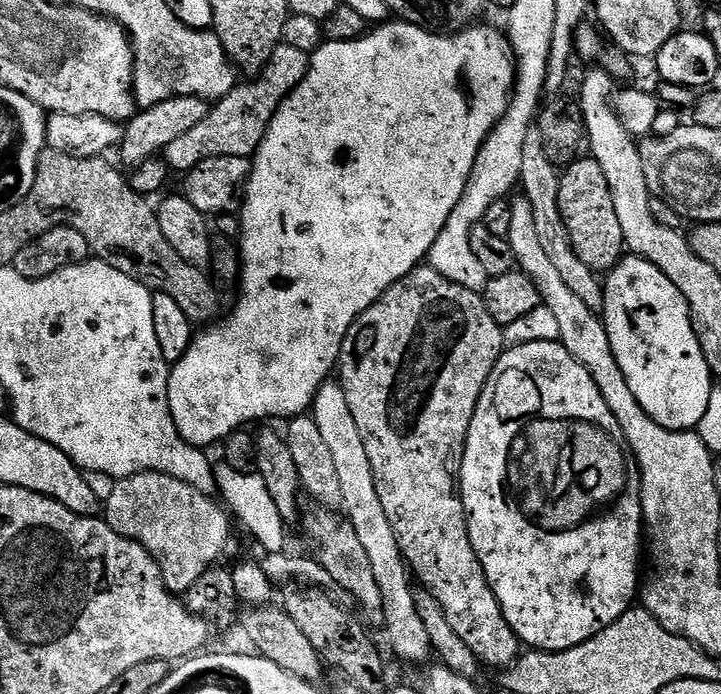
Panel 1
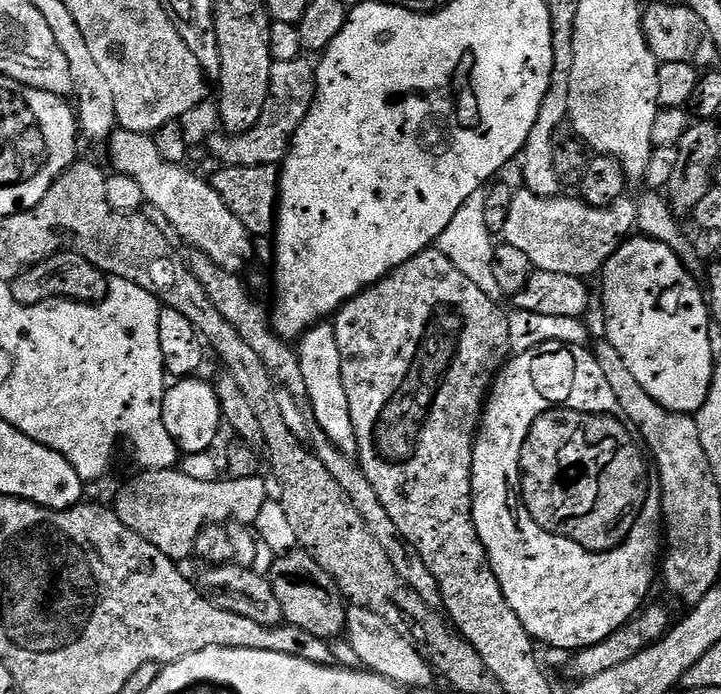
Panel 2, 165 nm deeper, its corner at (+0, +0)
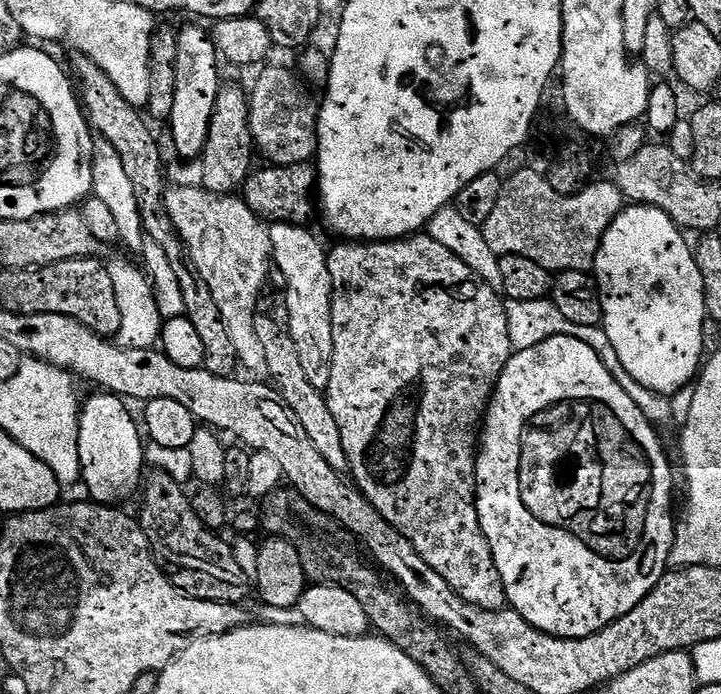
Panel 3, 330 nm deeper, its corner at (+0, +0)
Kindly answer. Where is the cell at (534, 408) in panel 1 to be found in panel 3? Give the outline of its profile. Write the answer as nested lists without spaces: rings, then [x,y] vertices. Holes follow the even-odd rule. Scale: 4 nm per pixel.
[[[555,336],[538,346],[530,346],[530,350],[513,352],[512,357],[506,362],[506,370],[502,370],[502,374],[498,378],[492,393],[492,402],[488,405],[487,413],[482,421],[482,435],[478,441],[476,457],[476,509],[482,526],[482,534],[486,534],[486,542],[490,542],[490,550],[494,554],[494,566],[498,566],[498,574],[502,574],[502,586],[506,590],[506,598],[511,611],[526,618],[526,622],[530,622],[530,626],[558,638],[586,638],[590,634],[602,630],[606,625],[612,624],[618,618],[630,614],[630,610],[634,610],[634,606],[638,606],[638,602],[642,602],[642,598],[646,598],[646,594],[650,594],[650,590],[654,590],[656,583],[664,577],[665,572],[669,571],[668,559],[672,553],[672,546],[678,539],[678,524],[677,521],[676,524],[672,521],[672,468],[668,465],[668,456],[664,453],[664,448],[660,445],[660,436],[656,432],[659,431],[649,422],[646,414],[640,412],[640,407],[634,402],[634,398],[630,398],[630,394],[626,394],[626,390],[622,390],[622,386],[618,386],[618,382],[614,382],[610,370],[606,370],[606,366],[602,362],[602,358],[598,358],[598,354],[594,354],[594,350],[590,350],[590,346],[586,346],[586,342],[578,342],[578,338]]]

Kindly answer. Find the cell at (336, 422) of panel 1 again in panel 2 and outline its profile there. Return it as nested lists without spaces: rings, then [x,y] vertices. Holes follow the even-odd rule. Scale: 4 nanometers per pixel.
[[[321,322],[308,329],[298,341],[298,355],[302,366],[302,378],[306,378],[306,394],[312,407],[311,419],[315,427],[330,438],[341,454],[356,456],[356,435],[350,419],[350,402],[346,399],[346,386],[342,386],[342,354],[338,354],[336,329],[331,323]]]

